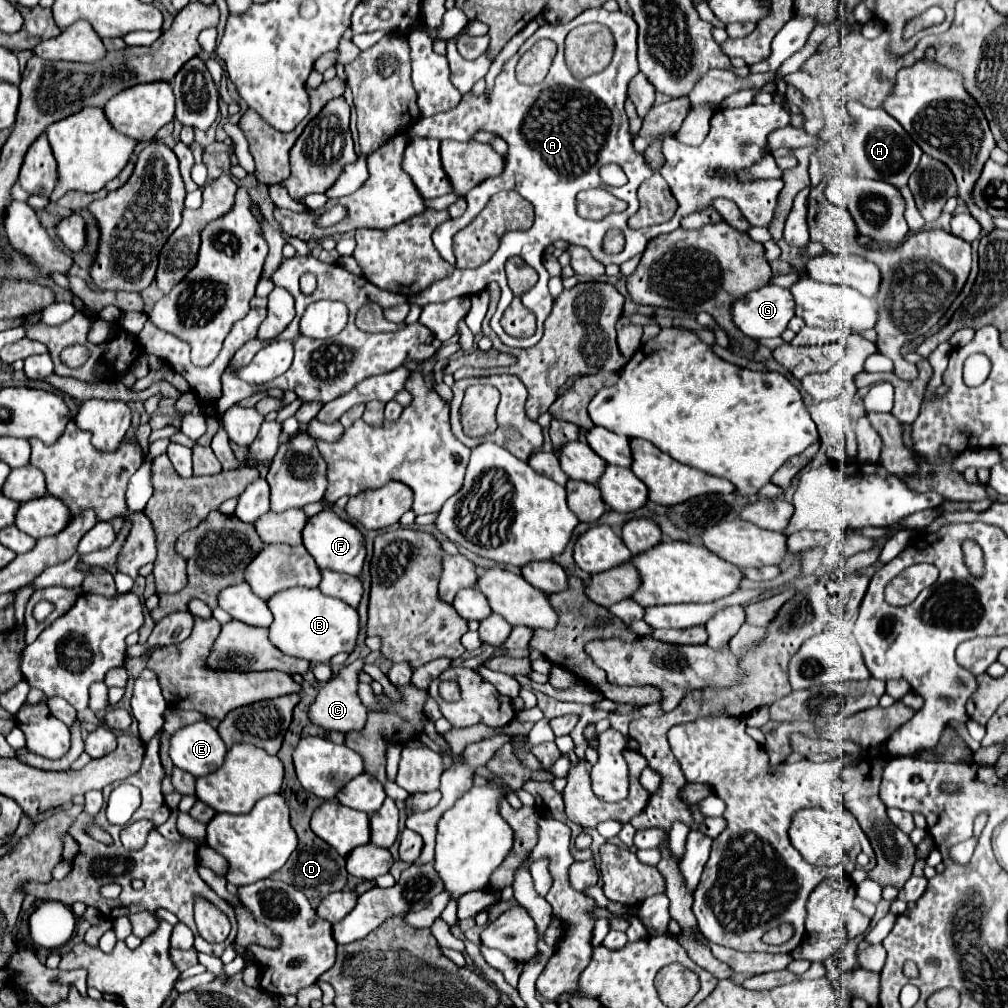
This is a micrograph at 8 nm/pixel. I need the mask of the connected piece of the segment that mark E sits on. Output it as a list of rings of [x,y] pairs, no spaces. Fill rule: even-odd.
[[[207,721],[191,723],[171,737],[169,755],[175,767],[195,777],[205,777],[217,771],[225,761],[225,753],[227,747],[223,739]]]

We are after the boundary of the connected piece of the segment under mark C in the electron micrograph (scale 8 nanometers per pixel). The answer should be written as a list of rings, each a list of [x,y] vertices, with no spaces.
[[[363,659],[353,661],[351,665],[343,667],[333,679],[327,681],[327,685],[317,693],[317,699],[313,701],[313,705],[309,707],[309,719],[313,725],[323,727],[325,731],[357,731],[365,725],[367,721],[367,709],[361,703],[359,695],[357,695],[357,675],[361,671]]]

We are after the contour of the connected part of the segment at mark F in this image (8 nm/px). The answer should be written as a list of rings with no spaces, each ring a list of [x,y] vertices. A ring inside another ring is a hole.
[[[321,511],[319,515],[309,517],[309,521],[303,529],[303,545],[313,555],[319,569],[341,571],[341,573],[357,575],[357,577],[361,575],[361,569],[363,569],[363,563],[367,557],[365,539],[355,525],[351,525],[349,521],[343,521],[333,511]]]

